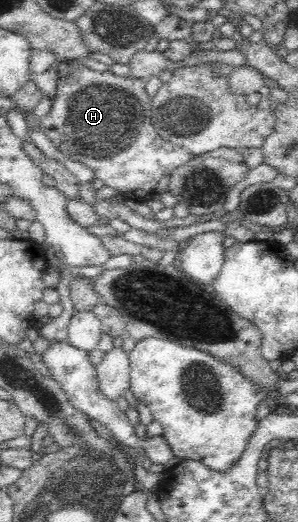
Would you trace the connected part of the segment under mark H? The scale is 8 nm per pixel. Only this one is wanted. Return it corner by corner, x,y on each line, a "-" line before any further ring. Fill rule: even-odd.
64,62
59,64
60,81
52,98
50,110
38,119
38,127
50,138
52,145
67,159
84,163
92,169
94,178
102,179
106,187
118,192
119,198
130,197
144,202
150,201
157,193
158,183
168,177
175,169
186,165
192,157
182,146
164,141
154,129
152,121
151,97
145,88
145,80
117,77
110,71
98,72
88,67

